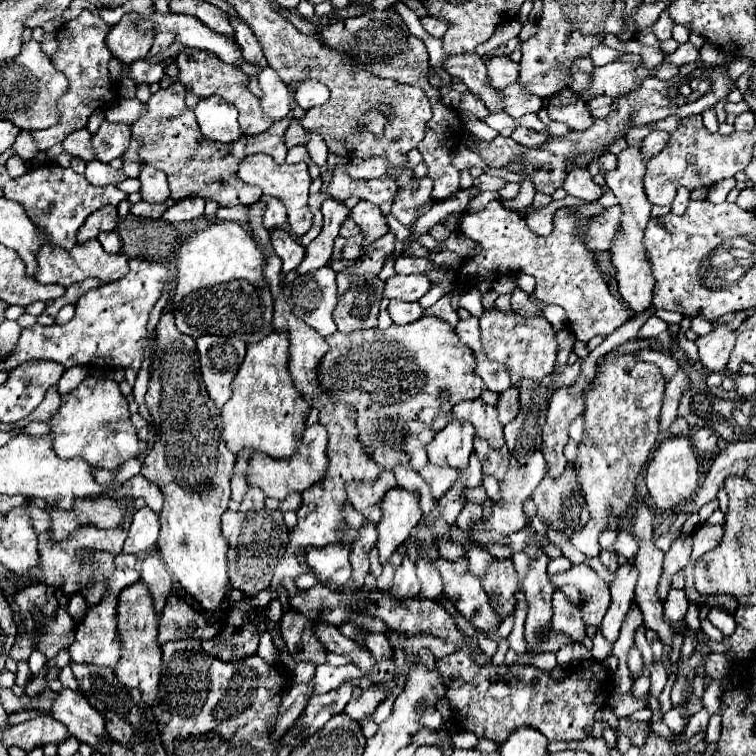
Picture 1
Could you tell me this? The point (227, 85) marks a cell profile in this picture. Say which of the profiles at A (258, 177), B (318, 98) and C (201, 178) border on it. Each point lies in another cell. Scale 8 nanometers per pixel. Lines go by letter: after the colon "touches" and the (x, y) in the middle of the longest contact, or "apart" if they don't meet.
A: apart
B: apart
C: touches (259, 133)

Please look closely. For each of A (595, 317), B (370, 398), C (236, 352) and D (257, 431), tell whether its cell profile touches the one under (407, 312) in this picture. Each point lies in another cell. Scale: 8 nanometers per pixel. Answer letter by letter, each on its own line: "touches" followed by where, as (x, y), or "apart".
A: apart
B: touches (407, 323)
C: apart
D: apart

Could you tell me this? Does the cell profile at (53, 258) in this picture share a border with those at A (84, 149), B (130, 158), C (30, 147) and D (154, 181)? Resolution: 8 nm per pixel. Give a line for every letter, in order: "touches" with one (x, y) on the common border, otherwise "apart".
A: apart
B: apart
C: apart
D: apart

